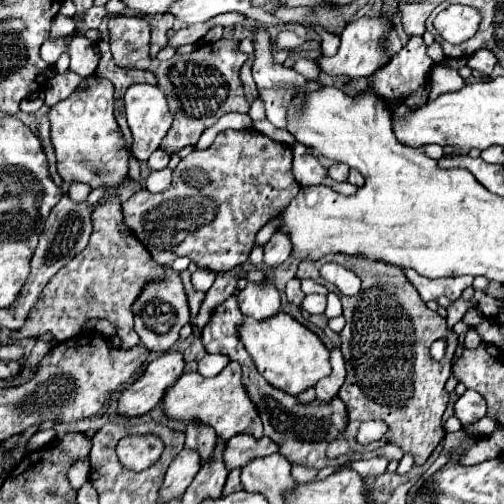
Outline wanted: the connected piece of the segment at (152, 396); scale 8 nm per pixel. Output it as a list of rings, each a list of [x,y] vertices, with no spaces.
[[[166,352],[152,360],[146,372],[118,398],[118,412],[126,416],[142,416],[150,412],[162,402],[166,390],[182,376],[184,364],[186,360],[182,352]]]

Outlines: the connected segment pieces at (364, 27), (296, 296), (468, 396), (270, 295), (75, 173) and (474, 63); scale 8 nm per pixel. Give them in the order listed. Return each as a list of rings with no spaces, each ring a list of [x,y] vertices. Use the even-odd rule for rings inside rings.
[[[376,14],[376,16],[362,16],[354,22],[350,22],[344,32],[340,34],[340,48],[338,48],[338,54],[332,56],[332,58],[320,58],[318,64],[324,72],[332,74],[332,76],[338,76],[338,74],[344,74],[348,78],[362,78],[362,76],[370,76],[374,74],[378,68],[382,68],[382,64],[388,64],[390,62],[390,54],[388,50],[384,48],[384,42],[388,40],[390,32],[396,30],[396,24],[392,18],[384,16],[384,14]]]
[[[292,278],[288,284],[286,284],[286,296],[292,304],[300,306],[302,304],[302,298],[304,298],[304,292],[300,290],[300,280],[298,278]]]
[[[466,390],[454,402],[454,416],[458,416],[462,424],[472,424],[484,414],[486,414],[486,402],[476,390]]]
[[[272,280],[248,282],[246,288],[238,294],[238,304],[242,314],[254,316],[256,320],[264,320],[280,310],[280,294]]]
[[[90,74],[86,80],[86,88],[72,92],[66,100],[58,102],[56,106],[50,108],[48,118],[50,118],[50,142],[56,152],[56,166],[58,174],[66,180],[78,180],[86,182],[92,188],[98,186],[108,186],[108,188],[118,188],[126,178],[128,178],[128,150],[124,144],[124,138],[120,134],[120,128],[114,120],[114,84],[106,78],[98,78],[98,74]]]
[[[482,48],[482,50],[476,50],[470,58],[468,58],[468,66],[474,68],[474,70],[480,70],[484,74],[490,74],[492,68],[498,64],[498,58],[494,56],[494,52]]]

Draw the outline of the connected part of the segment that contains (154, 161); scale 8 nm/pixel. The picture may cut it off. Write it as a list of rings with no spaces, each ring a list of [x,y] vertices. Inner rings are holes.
[[[156,150],[156,152],[152,152],[152,156],[148,158],[148,166],[152,168],[152,170],[162,170],[162,168],[166,168],[168,166],[168,160],[170,160],[170,156],[164,152],[164,150]]]

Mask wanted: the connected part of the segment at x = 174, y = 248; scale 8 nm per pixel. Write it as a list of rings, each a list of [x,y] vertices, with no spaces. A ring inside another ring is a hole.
[[[254,128],[222,130],[210,148],[194,150],[180,160],[172,172],[172,184],[168,190],[152,194],[142,188],[122,204],[122,212],[128,228],[136,232],[158,264],[170,266],[176,258],[188,256],[200,268],[220,272],[248,260],[258,230],[270,218],[278,216],[298,194],[298,190],[300,184],[292,174],[292,148],[288,144],[274,142]]]

